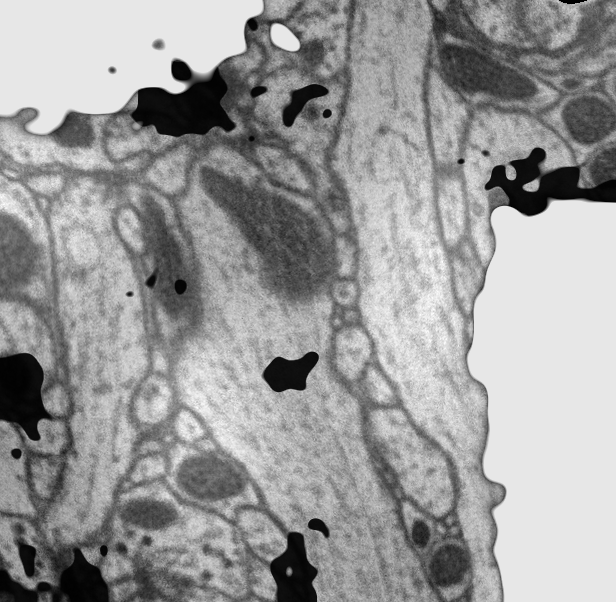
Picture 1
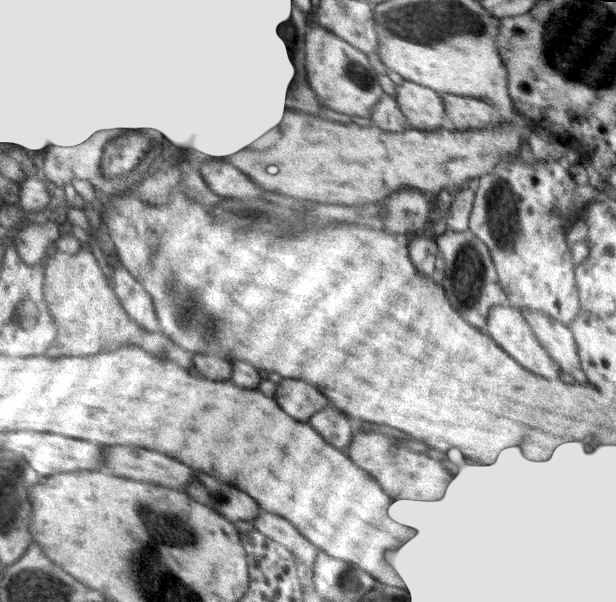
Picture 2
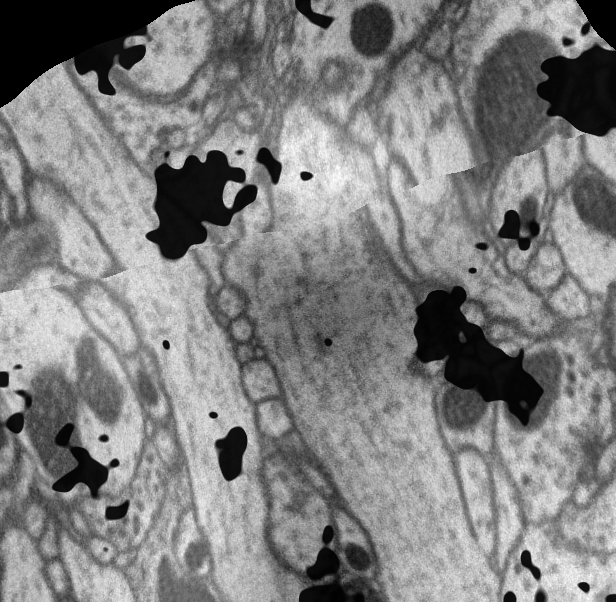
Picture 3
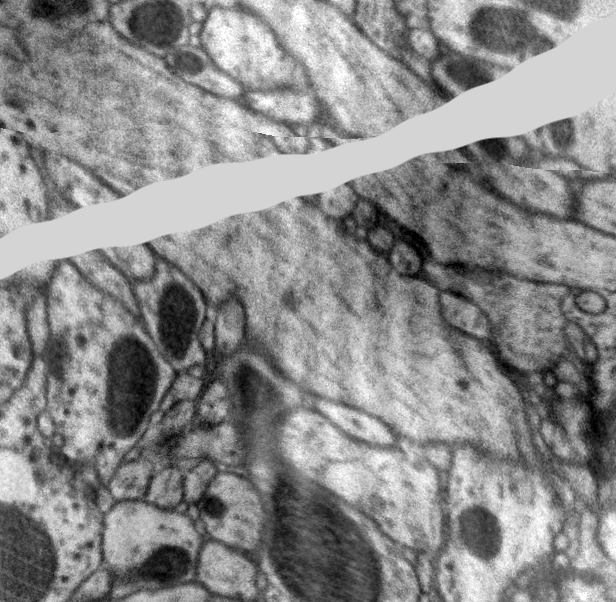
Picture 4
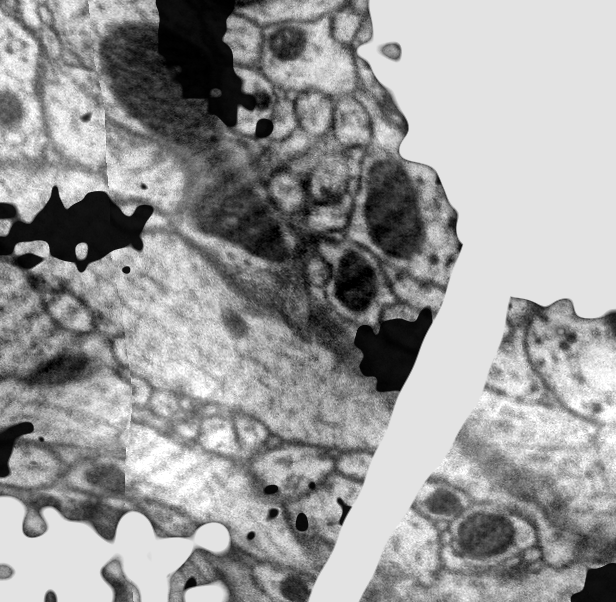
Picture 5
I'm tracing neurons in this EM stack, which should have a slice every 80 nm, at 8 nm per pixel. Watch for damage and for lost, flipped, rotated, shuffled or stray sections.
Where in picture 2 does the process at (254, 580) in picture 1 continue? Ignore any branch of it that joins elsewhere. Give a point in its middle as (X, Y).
(554, 339)

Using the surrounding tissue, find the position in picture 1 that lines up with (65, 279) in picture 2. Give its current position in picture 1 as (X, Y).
(275, 94)

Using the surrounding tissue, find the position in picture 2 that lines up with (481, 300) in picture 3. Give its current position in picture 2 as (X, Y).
(407, 175)

